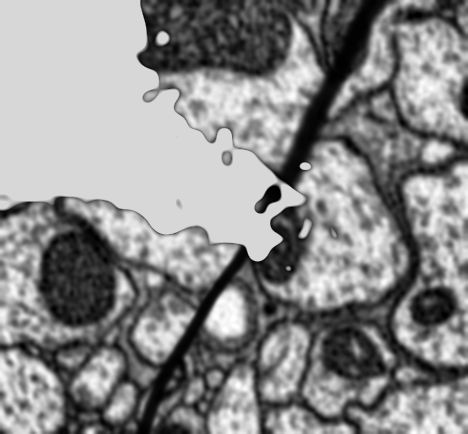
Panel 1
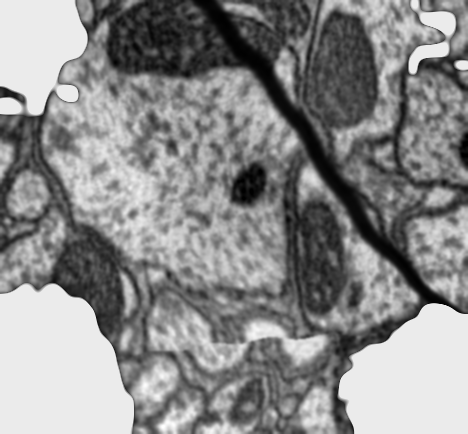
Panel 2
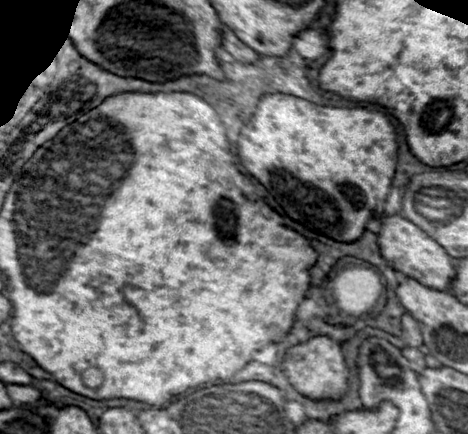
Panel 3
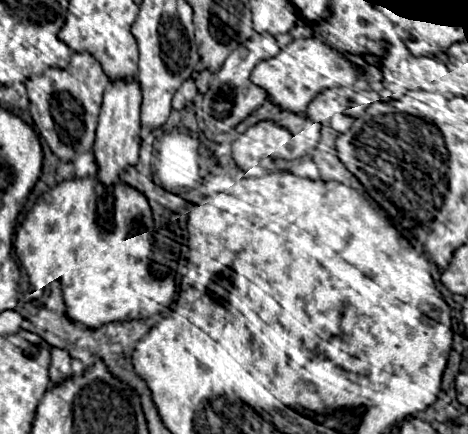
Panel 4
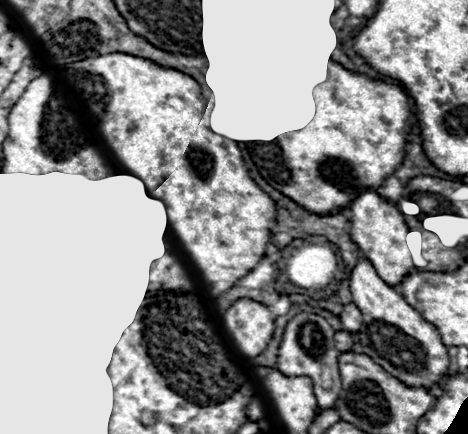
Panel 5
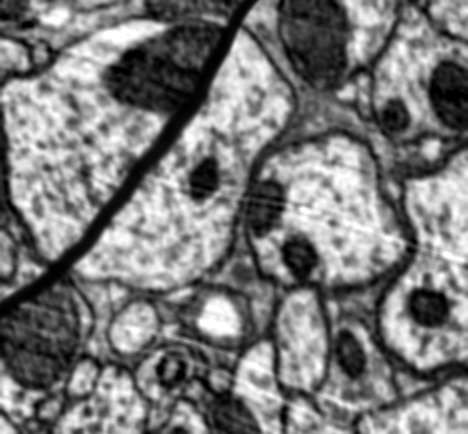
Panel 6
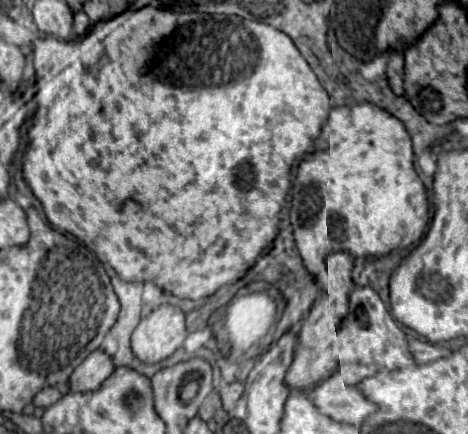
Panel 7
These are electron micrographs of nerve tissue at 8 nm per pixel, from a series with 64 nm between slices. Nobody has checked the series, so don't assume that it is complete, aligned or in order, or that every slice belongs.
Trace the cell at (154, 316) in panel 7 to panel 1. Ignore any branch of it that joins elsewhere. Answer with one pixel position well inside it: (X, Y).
(171, 330)

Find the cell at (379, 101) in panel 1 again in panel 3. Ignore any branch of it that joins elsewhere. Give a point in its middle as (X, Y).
(234, 46)

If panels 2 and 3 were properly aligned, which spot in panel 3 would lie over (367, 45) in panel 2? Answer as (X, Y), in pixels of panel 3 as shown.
(137, 6)

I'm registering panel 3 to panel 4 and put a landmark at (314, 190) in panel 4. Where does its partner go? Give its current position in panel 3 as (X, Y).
(242, 346)

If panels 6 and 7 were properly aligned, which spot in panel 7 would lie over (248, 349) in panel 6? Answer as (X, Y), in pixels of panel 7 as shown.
(259, 364)

